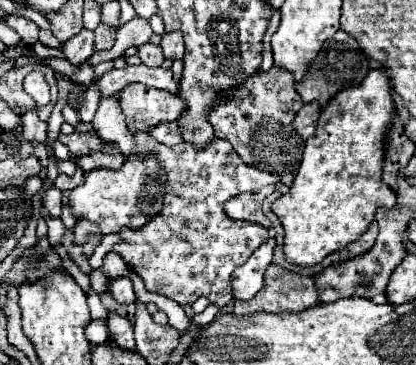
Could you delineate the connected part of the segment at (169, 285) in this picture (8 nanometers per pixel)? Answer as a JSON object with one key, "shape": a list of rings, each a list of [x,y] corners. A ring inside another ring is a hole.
{"shape":[[[211,139],[209,145],[203,149],[197,149],[193,143],[179,143],[175,147],[163,147],[161,143],[155,145],[153,151],[155,159],[161,163],[161,167],[167,171],[167,193],[163,199],[163,209],[157,213],[149,223],[145,223],[141,229],[123,229],[119,231],[121,243],[113,245],[113,251],[119,253],[127,265],[145,281],[147,291],[165,295],[181,305],[193,305],[199,297],[207,297],[211,303],[225,307],[233,295],[231,295],[231,279],[233,271],[241,267],[251,253],[269,239],[269,233],[263,225],[247,223],[247,221],[235,221],[225,215],[225,201],[239,193],[255,193],[261,187],[269,183],[277,183],[277,175],[271,175],[267,171],[259,171],[257,167],[247,167],[239,155],[235,155],[235,149],[225,139]]]}

